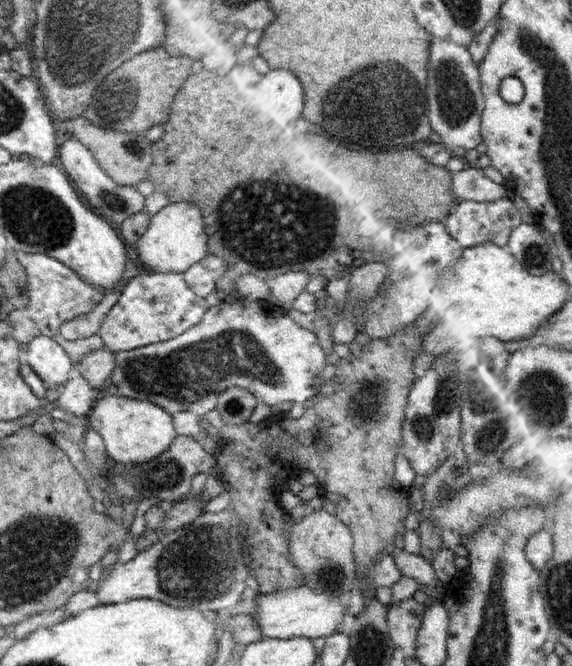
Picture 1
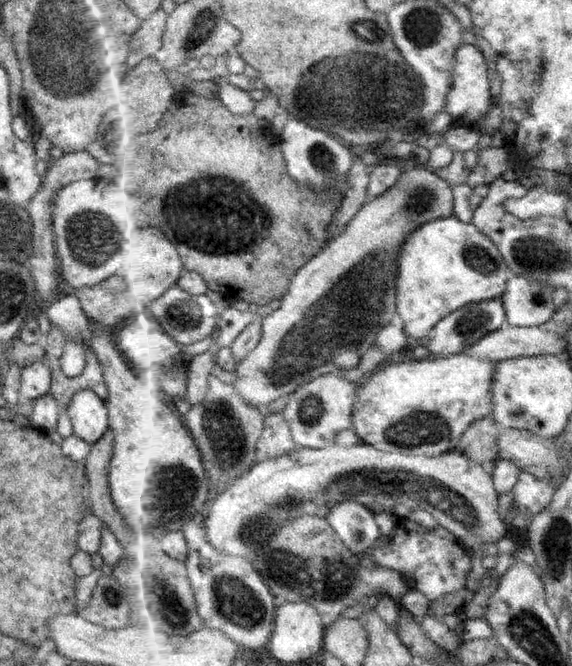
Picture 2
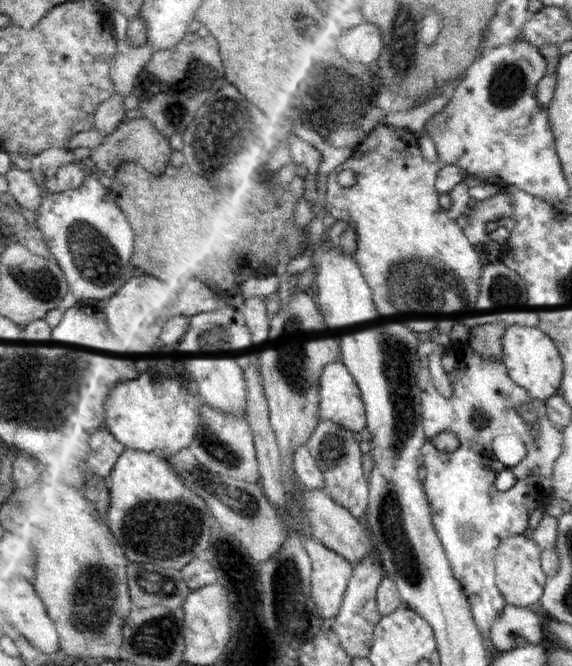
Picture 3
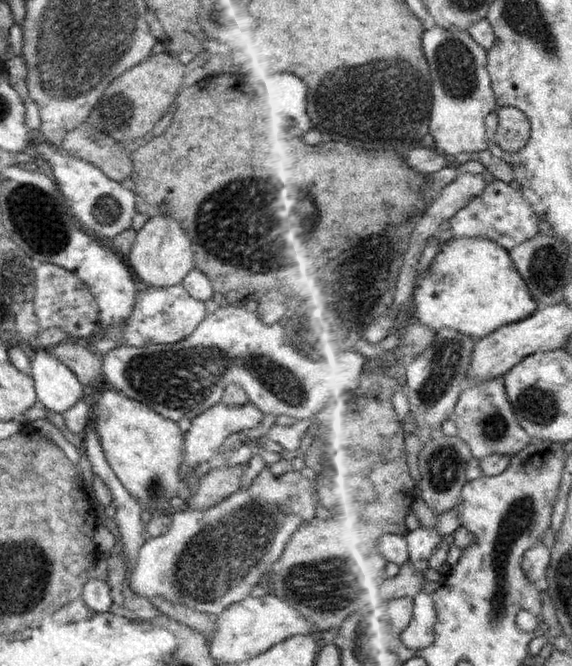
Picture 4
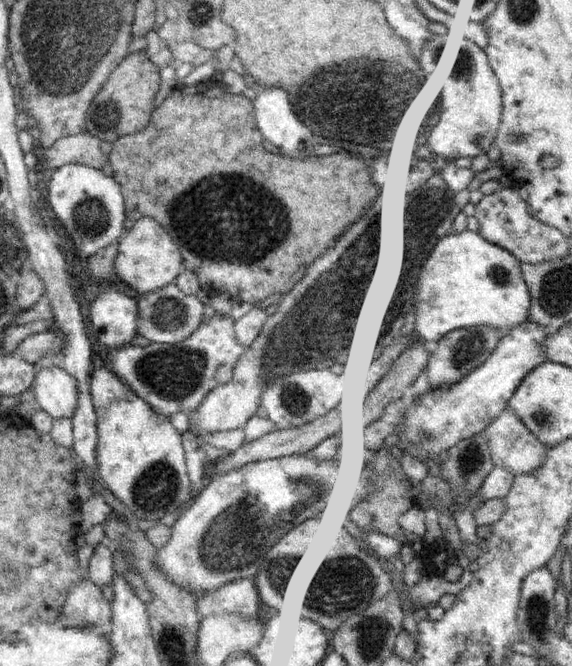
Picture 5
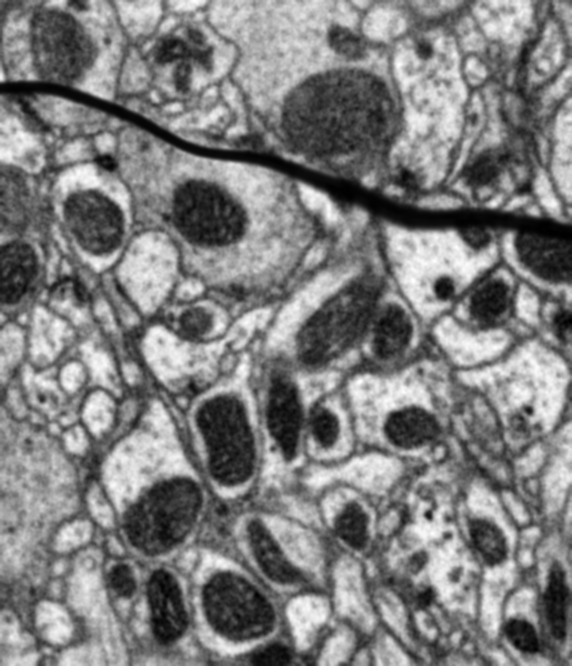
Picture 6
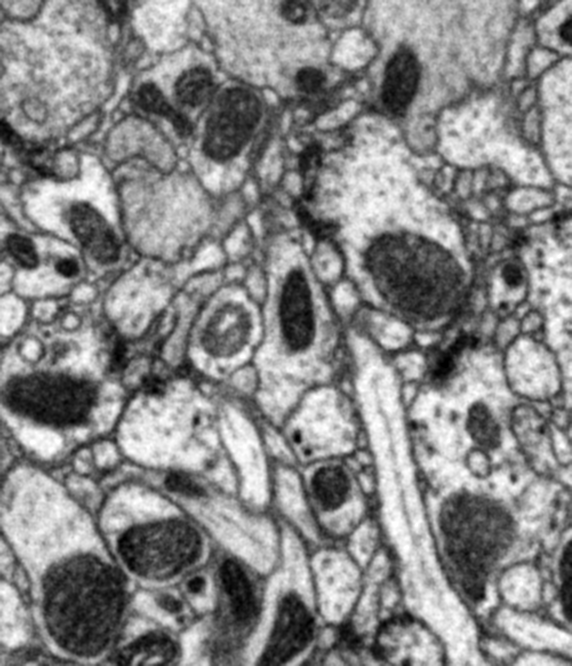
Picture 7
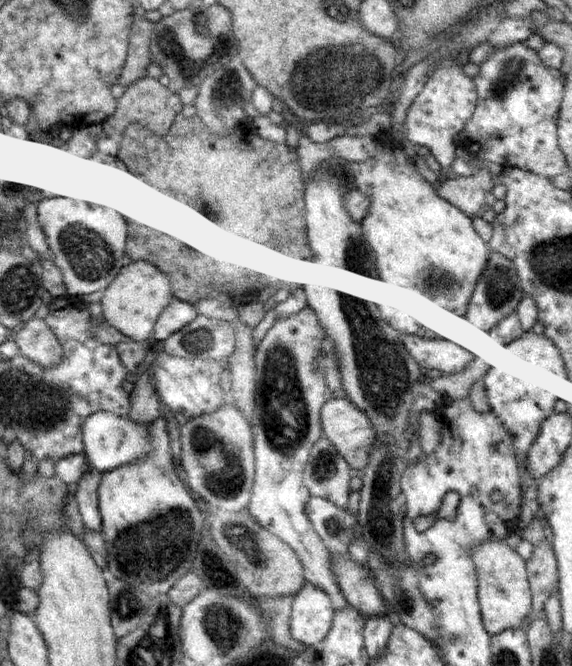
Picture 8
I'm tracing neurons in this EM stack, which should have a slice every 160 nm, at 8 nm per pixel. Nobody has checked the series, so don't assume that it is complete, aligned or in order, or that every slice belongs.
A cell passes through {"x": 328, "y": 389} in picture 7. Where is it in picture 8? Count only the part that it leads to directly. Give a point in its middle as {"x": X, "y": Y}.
{"x": 348, "y": 428}

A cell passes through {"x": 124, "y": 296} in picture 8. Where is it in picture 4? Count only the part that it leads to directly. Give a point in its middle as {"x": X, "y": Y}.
{"x": 161, "y": 257}

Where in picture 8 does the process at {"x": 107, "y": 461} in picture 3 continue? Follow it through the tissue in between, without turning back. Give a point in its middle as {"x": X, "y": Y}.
{"x": 86, "y": 496}

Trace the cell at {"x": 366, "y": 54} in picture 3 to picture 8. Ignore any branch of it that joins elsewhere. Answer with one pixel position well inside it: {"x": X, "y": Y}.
{"x": 378, "y": 15}

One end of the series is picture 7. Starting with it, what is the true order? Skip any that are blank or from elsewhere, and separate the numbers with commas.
7, 3, 8, 6, 2, 5, 4, 1

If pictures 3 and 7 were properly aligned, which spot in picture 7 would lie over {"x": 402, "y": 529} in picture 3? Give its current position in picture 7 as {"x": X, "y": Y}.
{"x": 400, "y": 543}

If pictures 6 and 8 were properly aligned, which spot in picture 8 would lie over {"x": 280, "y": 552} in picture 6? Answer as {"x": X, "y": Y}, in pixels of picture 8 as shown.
{"x": 275, "y": 568}

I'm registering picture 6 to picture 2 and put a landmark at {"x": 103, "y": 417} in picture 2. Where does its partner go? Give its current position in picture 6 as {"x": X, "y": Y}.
{"x": 104, "y": 403}

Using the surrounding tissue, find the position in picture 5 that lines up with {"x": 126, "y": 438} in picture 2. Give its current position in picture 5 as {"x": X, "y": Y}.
{"x": 114, "y": 429}

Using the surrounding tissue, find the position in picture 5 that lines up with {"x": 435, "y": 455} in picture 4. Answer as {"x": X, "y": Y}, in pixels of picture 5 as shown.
{"x": 447, "y": 464}

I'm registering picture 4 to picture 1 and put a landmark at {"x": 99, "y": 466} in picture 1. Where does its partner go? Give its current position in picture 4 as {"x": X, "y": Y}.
{"x": 97, "y": 468}

